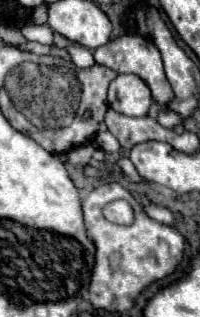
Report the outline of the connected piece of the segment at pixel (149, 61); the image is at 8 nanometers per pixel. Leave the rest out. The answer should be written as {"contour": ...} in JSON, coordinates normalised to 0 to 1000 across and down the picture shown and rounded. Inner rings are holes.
{"contour":[[[630,95],[610,114],[550,126],[540,139],[520,139],[520,145],[500,145],[500,151],[480,151],[480,158],[470,158],[470,183],[480,183],[480,196],[490,196],[500,208],[560,215],[560,221],[590,227],[590,233],[610,233],[610,227],[690,233],[690,240],[700,240],[710,252],[730,252],[730,265],[750,271],[760,303],[770,303],[780,322],[840,328],[840,322],[870,309],[870,297],[860,297],[860,284],[850,284],[850,265],[840,265],[840,252],[830,252],[830,240],[820,240],[820,208],[810,208],[800,158],[790,158],[760,132],[740,132],[730,120],[710,120],[710,114],[680,107],[680,101],[640,101],[640,95]]]}

